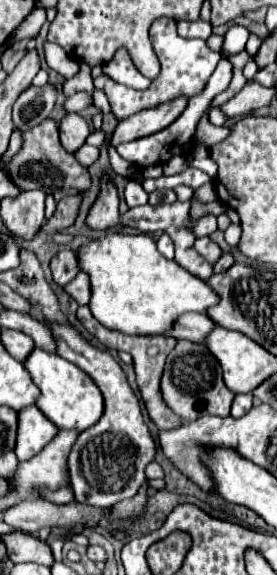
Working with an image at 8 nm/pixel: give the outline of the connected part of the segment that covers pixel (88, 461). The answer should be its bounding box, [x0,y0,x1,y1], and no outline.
[50,325,156,507]

